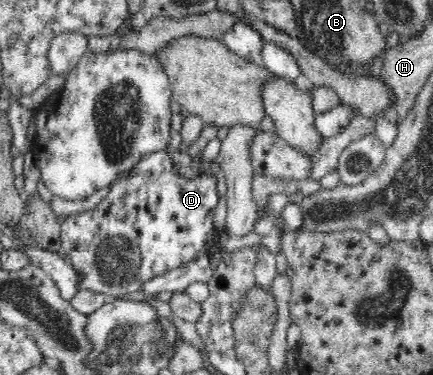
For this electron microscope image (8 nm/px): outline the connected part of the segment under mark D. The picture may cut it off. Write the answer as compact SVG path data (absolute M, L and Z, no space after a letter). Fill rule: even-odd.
M165 149L142 156L132 170L112 181L107 196L95 208L65 217L61 224L60 247L70 256L70 263L77 270L79 291L100 292L118 301L124 294L140 292L144 282L206 256L208 242L214 236L212 222L219 198L217 179L212 172L192 179L178 176L169 155Z

